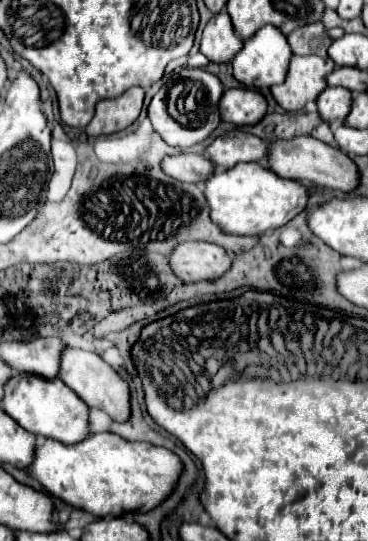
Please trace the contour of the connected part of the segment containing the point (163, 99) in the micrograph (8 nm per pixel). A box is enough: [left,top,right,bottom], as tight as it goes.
[149,67,223,149]

